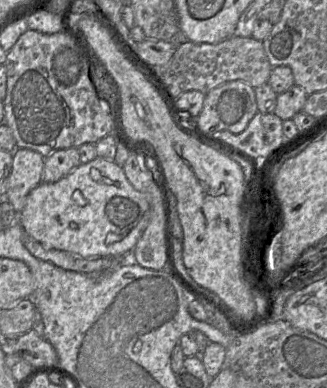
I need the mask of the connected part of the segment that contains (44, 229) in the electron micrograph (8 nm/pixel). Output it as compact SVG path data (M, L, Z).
M96 157L80 164L54 183L40 183L28 194L18 222L24 232L47 249L67 251L83 258L121 257L131 253L149 221L149 202L128 181L123 167Z

